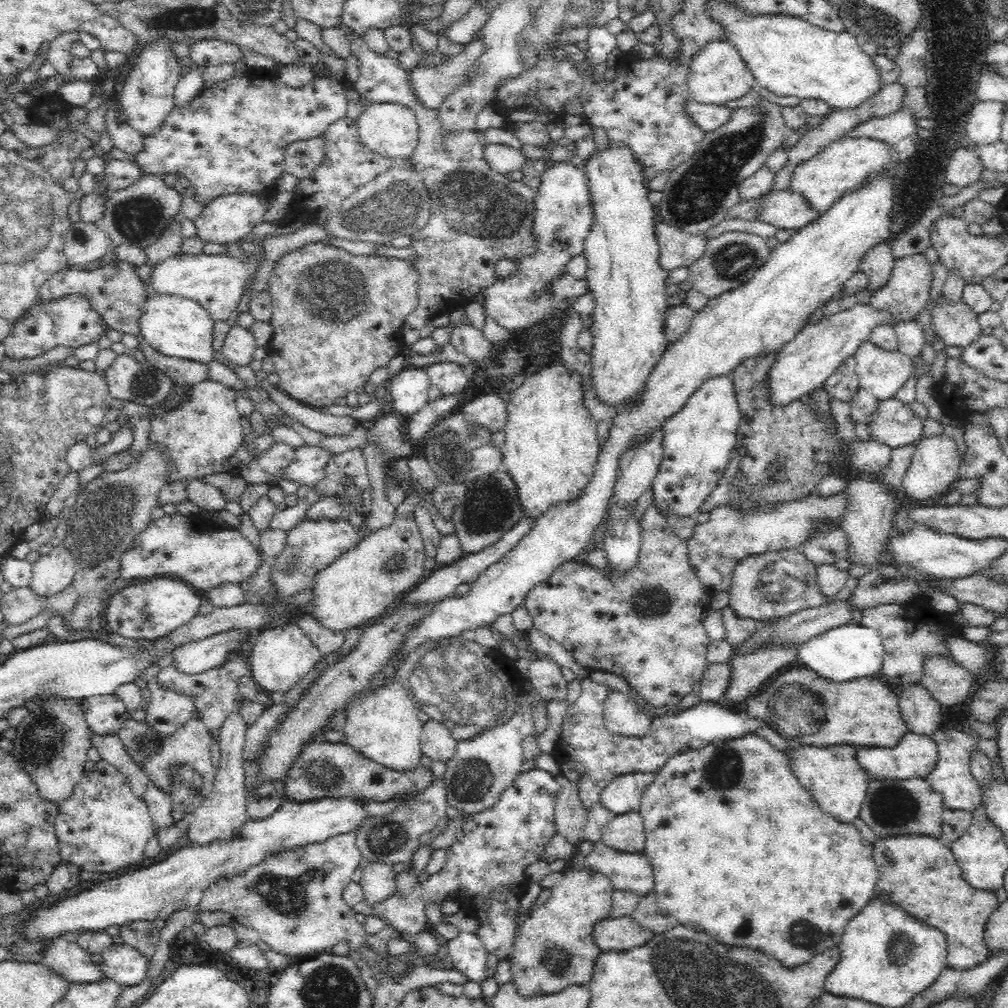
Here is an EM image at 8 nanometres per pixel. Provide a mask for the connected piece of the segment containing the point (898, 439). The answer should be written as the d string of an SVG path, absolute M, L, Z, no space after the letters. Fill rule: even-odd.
M894 396L878 404L878 412L870 418L868 429L873 440L894 449L919 441L924 430L922 426L922 420L910 405Z

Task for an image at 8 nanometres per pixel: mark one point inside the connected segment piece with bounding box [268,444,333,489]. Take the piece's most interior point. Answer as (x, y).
(306, 468)

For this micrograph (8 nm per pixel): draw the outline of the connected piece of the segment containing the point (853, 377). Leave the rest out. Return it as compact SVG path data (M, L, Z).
M848 358L844 365L836 369L822 386L827 393L840 401L850 401L852 396L858 392L860 383L856 374L855 359Z

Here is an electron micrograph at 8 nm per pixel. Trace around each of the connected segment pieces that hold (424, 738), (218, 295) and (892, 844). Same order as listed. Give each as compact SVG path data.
M429 719L423 724L419 743L423 754L433 762L445 763L455 753L457 740L440 721Z
M178 253L169 256L152 266L148 280L142 281L146 298L152 296L176 296L200 303L212 313L214 321L226 320L233 312L242 296L244 281L250 273L258 269L256 258L248 256L247 263L230 257L228 254L208 255L205 253Z
M902 834L890 838L877 838L871 845L878 871L874 897L885 904L895 906L916 920L922 920L941 930L947 938L947 966L958 970L969 969L990 956L983 941L983 930L986 920L998 908L1000 902L994 892L976 890L962 878L960 867L948 846L933 837Z

